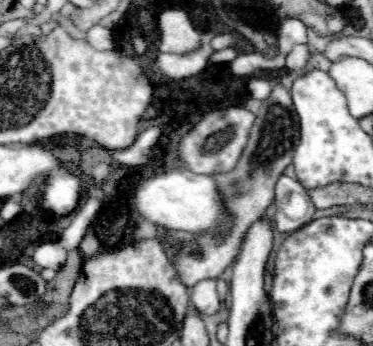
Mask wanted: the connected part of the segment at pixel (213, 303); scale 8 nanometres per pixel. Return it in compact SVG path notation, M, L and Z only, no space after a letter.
M215 280L197 282L197 286L191 288L189 300L197 308L199 314L215 314L215 312L219 312L221 302L219 302L219 296L217 296Z

